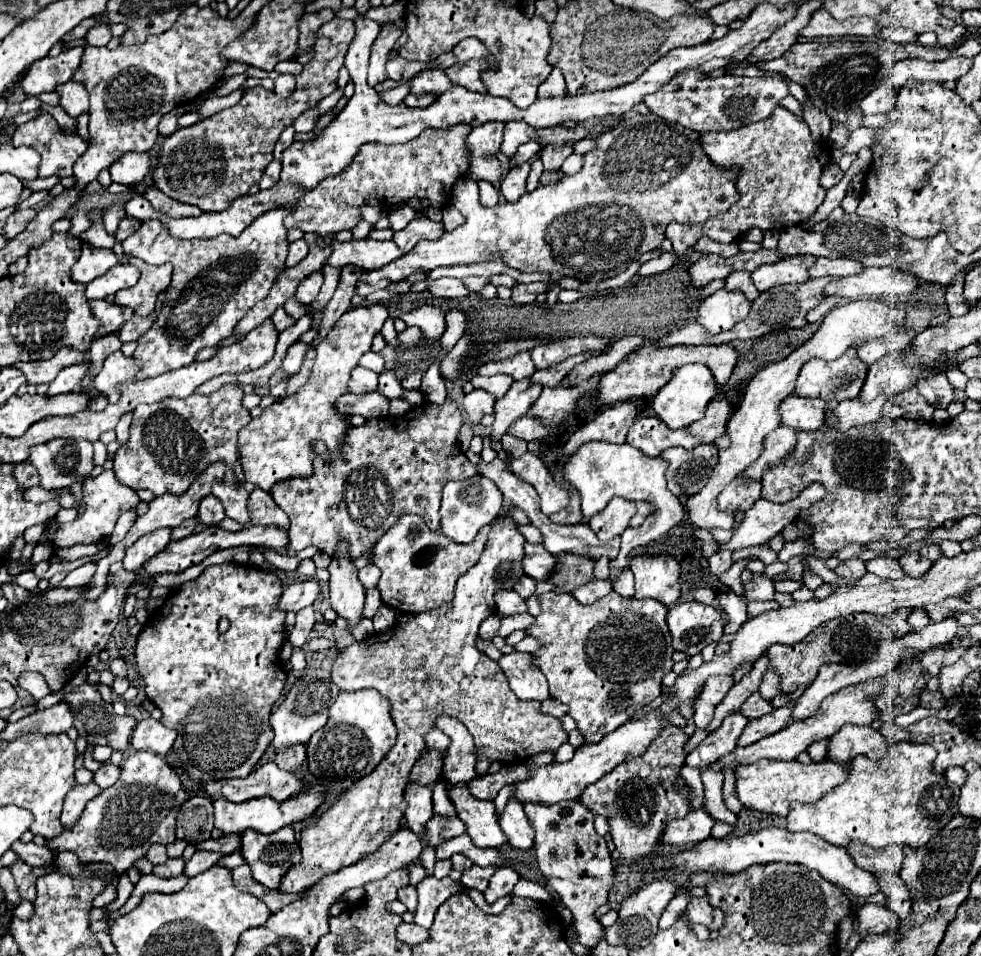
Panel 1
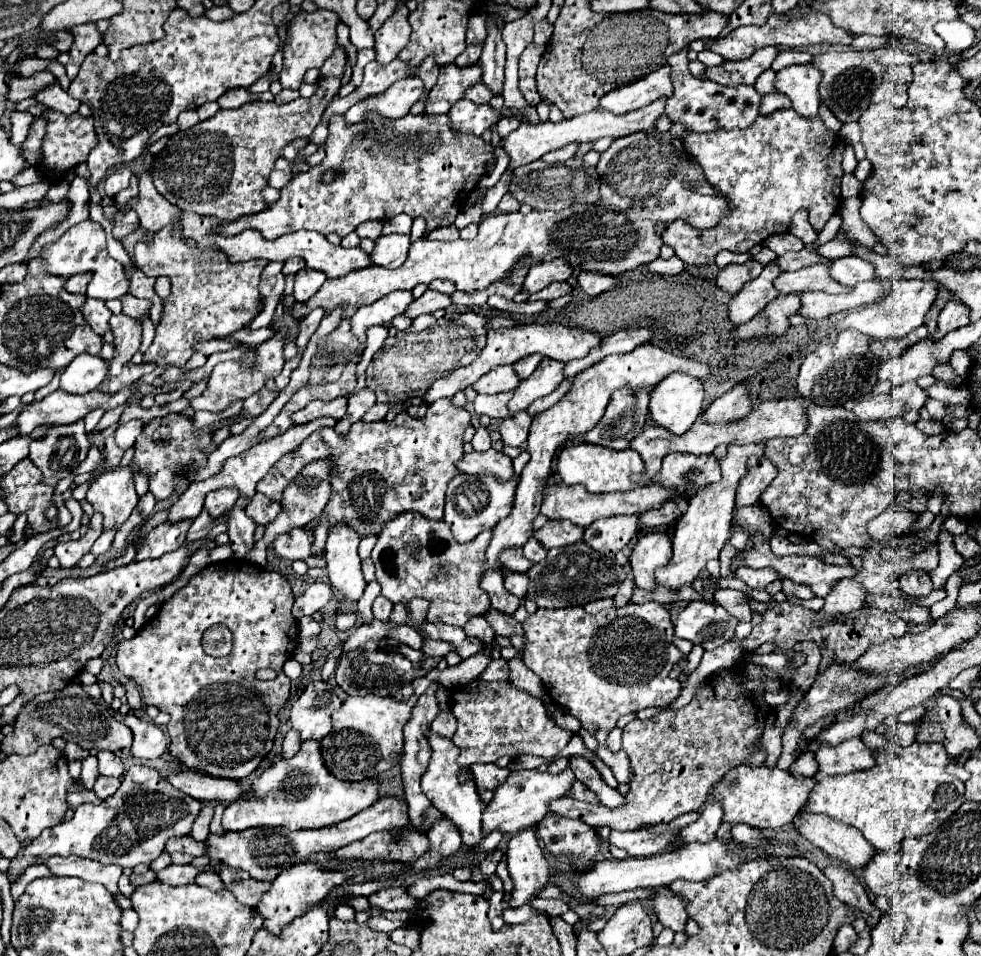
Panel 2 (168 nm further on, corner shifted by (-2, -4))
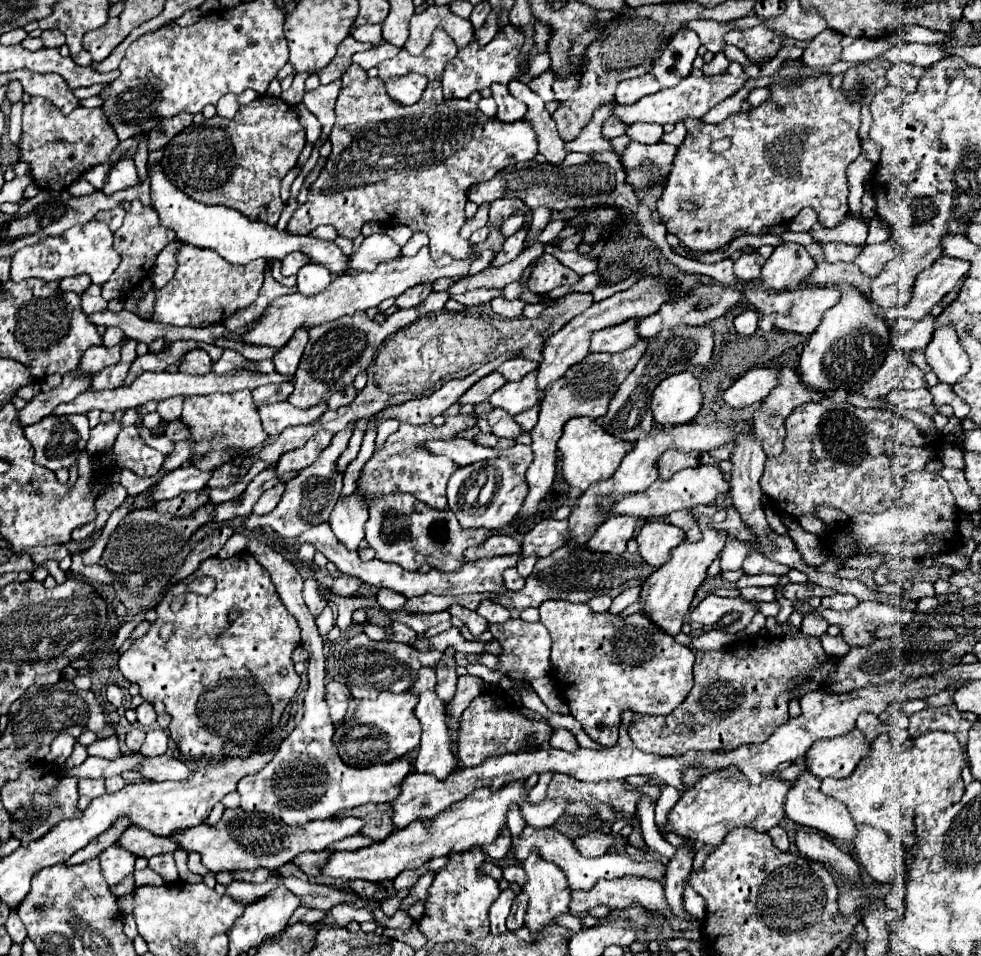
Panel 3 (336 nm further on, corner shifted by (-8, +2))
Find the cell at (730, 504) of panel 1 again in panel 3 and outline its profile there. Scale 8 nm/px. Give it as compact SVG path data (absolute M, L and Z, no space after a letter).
M784 368L778 376L778 386L762 402L762 408L754 414L754 434L762 440L762 448L768 458L782 452L784 442L784 418L800 404L824 398L822 392L810 390L802 384L796 370Z

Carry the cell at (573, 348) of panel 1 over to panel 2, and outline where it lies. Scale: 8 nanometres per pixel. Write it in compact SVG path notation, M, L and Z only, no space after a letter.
M532 354L532 356L526 356L524 360L518 360L512 368L514 368L514 372L516 372L516 374L520 374L518 378L520 378L520 380L524 380L524 378L528 378L528 376L532 374L532 370L540 364L540 360L542 360L542 356L540 356L540 354Z

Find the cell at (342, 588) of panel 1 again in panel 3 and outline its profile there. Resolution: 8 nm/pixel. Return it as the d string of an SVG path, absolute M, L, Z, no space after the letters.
M358 494L340 498L330 514L330 526L336 538L350 550L356 552L364 540L364 524L368 520L368 508Z

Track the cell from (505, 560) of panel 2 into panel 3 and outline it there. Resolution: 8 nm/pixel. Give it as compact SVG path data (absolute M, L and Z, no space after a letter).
M492 534L484 546L480 548L470 548L466 552L468 560L478 560L478 558L494 558L494 556L506 556L506 554L520 554L520 542L514 536L508 534Z

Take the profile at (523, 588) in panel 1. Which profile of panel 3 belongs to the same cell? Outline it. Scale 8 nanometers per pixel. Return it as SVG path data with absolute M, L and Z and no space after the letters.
M508 568L508 572L504 572L504 584L506 584L508 590L516 592L516 590L522 590L522 588L524 588L526 580L518 574L516 568Z

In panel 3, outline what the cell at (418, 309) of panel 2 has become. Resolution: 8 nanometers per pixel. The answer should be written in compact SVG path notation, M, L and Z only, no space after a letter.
M432 292L432 296L428 296L428 300L424 300L424 304L418 304L416 308L408 308L408 310L398 310L392 316L388 316L384 320L384 324L370 320L366 316L366 312L356 312L352 316L342 316L340 320L332 320L322 326L314 326L310 330L310 340L302 354L300 366L294 374L296 388L290 394L288 402L298 408L308 408L308 406L326 402L334 392L344 390L348 384L352 384L360 370L368 368L368 364L372 362L372 358L376 354L376 348L384 342L384 338L388 334L416 322L418 318L422 318L434 310L444 310L448 298L450 296L446 292Z

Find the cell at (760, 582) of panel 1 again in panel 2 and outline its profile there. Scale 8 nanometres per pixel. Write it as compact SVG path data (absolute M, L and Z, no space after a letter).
M746 566L738 568L738 570L736 570L736 576L738 576L740 580L744 580L744 582L746 582L750 588L754 588L754 590L764 590L770 582L774 582L774 580L780 578L776 570L770 570L770 568L754 570L754 568L746 568Z

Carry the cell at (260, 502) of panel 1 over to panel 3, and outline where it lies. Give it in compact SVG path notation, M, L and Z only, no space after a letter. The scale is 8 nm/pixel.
M278 482L276 486L272 486L268 492L264 492L260 496L260 500L254 504L254 510L252 512L254 514L268 514L268 512L272 512L276 508L276 504L280 502L282 492L284 492L284 484Z

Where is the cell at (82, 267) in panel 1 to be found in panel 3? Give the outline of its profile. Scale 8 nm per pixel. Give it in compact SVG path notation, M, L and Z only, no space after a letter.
M80 274L80 276L72 276L72 278L64 278L64 280L60 282L60 288L62 288L62 290L72 290L72 292L76 292L76 294L82 294L90 284L92 284L92 282L88 280L88 276Z

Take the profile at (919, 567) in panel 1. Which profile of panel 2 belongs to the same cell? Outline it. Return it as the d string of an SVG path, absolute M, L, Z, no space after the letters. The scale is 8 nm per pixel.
M908 570L900 576L900 588L906 594L914 596L928 596L932 592L932 582L928 572L924 570Z

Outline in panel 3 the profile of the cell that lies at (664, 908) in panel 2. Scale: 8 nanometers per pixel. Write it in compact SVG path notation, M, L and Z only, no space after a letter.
M622 876L620 880L600 880L600 884L596 884L592 890L572 890L572 902L570 902L570 910L572 914L586 914L588 910L600 906L600 904L606 904L610 908L628 908L632 906L634 902L638 902L642 908L646 908L648 912L654 912L654 914L662 914L670 928L672 930L678 930L678 932L692 932L692 930L700 930L701 924L698 920L684 920L684 918L678 918L672 908L668 908L668 902L664 900L664 886L658 882L658 880L648 880L648 878L636 878L636 876Z

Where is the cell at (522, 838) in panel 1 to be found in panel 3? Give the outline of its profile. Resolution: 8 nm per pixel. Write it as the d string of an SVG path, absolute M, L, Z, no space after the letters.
M536 850L530 852L530 856L526 860L520 862L520 866L526 872L526 882L522 886L522 892L526 892L530 896L528 900L528 910L526 910L526 926L534 932L538 932L542 926L552 924L552 918L560 912L568 912L568 904L570 904L570 888L568 888L568 880L564 878L564 872L560 868L556 868L556 864L546 862Z

